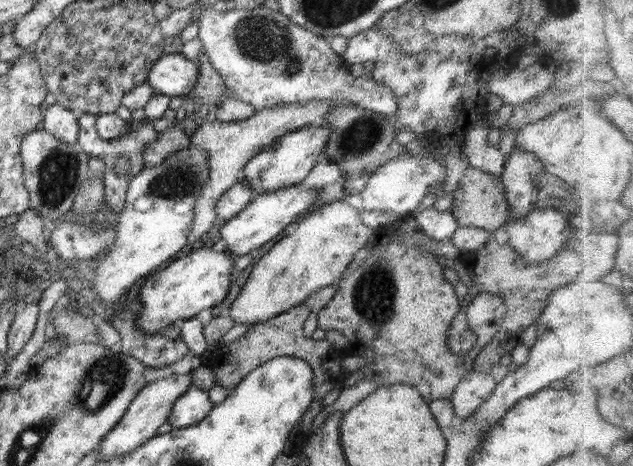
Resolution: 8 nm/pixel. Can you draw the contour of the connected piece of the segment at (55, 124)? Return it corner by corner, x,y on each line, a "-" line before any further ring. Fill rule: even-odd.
58,103
49,105
43,110
43,128
66,143
74,143
79,134
77,118
75,112
67,110

